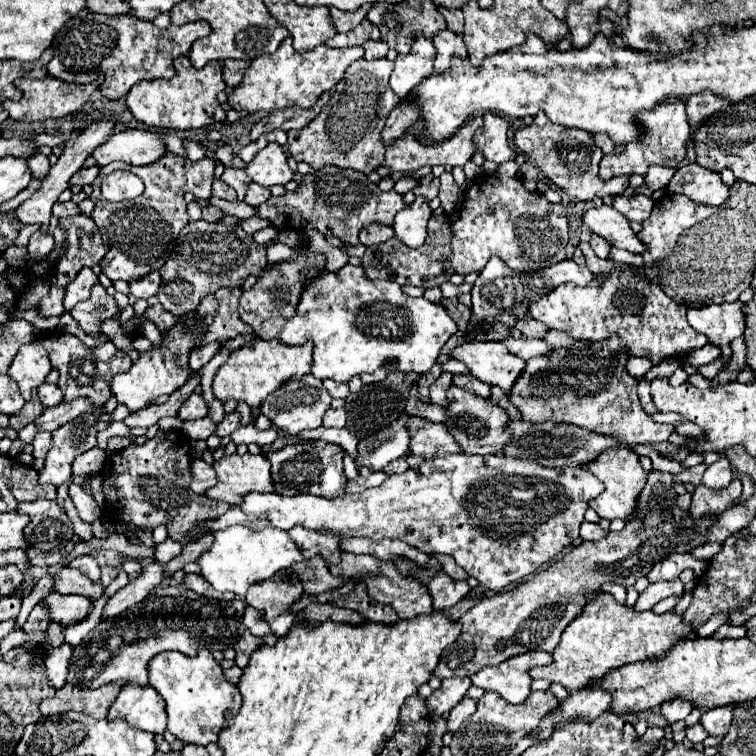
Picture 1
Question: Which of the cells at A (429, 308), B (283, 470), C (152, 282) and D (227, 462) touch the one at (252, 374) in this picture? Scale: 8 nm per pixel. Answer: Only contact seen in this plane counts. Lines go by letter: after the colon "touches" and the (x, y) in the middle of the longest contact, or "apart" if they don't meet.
A: touches (300, 344)
B: apart
C: apart
D: apart

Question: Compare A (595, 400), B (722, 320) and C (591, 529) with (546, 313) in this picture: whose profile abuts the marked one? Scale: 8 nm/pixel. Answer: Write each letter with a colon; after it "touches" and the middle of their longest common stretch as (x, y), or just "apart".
A: touches (609, 336)
B: touches (694, 328)
C: apart

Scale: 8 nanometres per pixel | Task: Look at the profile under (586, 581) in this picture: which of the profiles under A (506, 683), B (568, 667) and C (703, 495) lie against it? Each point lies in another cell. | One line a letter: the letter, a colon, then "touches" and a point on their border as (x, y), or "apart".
A: touches (509, 657)
B: touches (574, 616)
C: touches (702, 518)

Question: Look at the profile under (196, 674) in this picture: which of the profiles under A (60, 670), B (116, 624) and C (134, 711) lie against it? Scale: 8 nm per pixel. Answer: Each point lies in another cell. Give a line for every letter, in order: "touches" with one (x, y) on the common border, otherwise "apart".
A: apart
B: touches (173, 650)
C: touches (163, 700)

